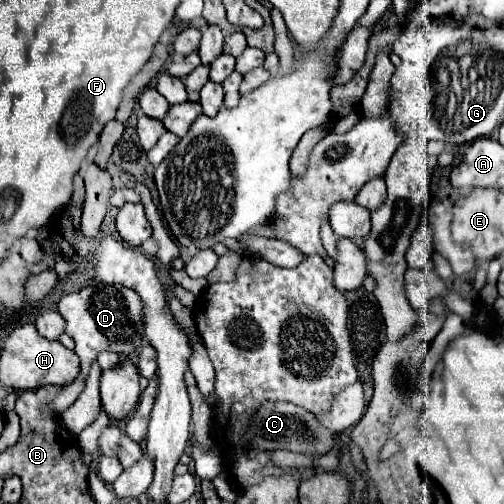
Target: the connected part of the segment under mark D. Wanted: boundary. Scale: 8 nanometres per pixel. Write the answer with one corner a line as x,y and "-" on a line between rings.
90,284
90,286
84,286
78,292
62,296
60,302
58,302
58,312
66,320
66,334
70,338
74,338
74,342
76,342
74,352
80,356
82,372
70,386
66,386
50,402
48,410
54,416
60,416
80,396
80,392
84,390
84,380
88,376
90,364
96,360
98,352
112,350
112,352
128,356
128,354
136,352
136,348
140,348
142,340
144,340
142,302
140,302
140,298
138,298
138,294
134,290
130,290
130,288
122,286
122,284

